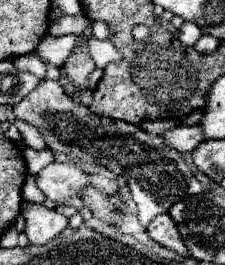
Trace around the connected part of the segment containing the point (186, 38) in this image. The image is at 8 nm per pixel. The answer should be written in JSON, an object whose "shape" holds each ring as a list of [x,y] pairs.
{"shape":[[[184,22],[180,28],[178,28],[178,40],[186,46],[194,46],[196,40],[202,36],[202,30],[198,28],[198,24],[194,22]]]}

